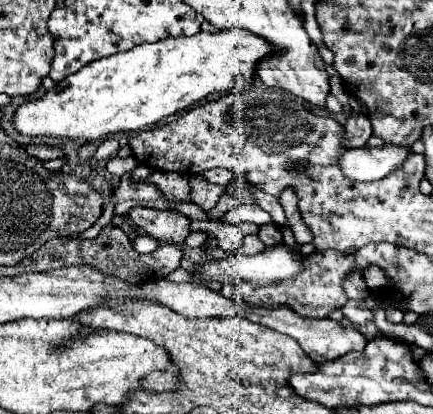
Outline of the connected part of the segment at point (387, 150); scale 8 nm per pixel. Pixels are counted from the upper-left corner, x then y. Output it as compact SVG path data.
M385 143L383 147L349 149L343 157L343 173L349 179L375 181L397 171L411 155L409 147Z

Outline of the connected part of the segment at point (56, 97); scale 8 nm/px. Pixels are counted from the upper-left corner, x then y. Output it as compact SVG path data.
M231 29L223 33L199 31L193 37L163 39L159 43L143 43L143 45L133 47L127 53L115 53L111 57L87 63L77 73L71 73L69 77L65 77L55 89L45 91L45 95L41 95L39 99L19 105L13 113L13 127L17 133L25 137L59 137L59 139L79 141L79 143L101 141L107 135L115 135L119 131L121 133L141 131L141 129L147 129L151 125L165 121L177 111L187 109L189 105L207 97L209 93L227 91L233 87L245 87L253 79L255 63L263 55L269 55L271 51L275 49L267 41L243 29Z

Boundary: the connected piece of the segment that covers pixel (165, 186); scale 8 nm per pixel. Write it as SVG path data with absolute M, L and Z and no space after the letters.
M153 171L147 181L159 185L159 189L163 191L163 195L173 201L173 203L181 203L181 201L189 201L189 179L179 175L179 173L163 173L163 171Z

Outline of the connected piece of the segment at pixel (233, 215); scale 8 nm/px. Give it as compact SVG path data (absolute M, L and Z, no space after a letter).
M237 205L233 211L227 213L227 217L223 217L227 223L243 223L243 221L253 221L257 225L265 225L265 223L273 223L269 213L263 211L259 205Z

